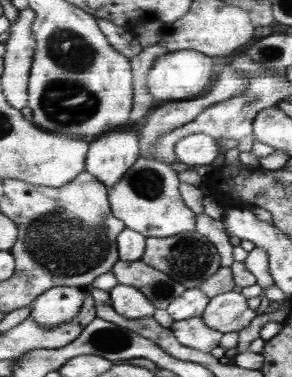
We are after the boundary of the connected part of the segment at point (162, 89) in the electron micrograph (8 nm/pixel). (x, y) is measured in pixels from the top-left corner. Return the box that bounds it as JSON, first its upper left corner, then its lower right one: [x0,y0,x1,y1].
[149,50,214,100]

